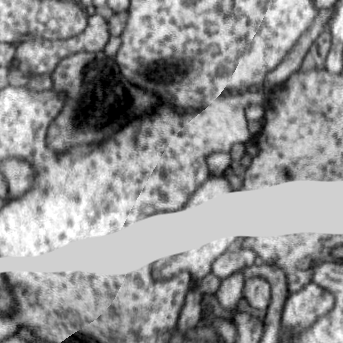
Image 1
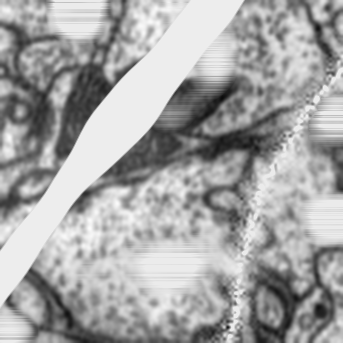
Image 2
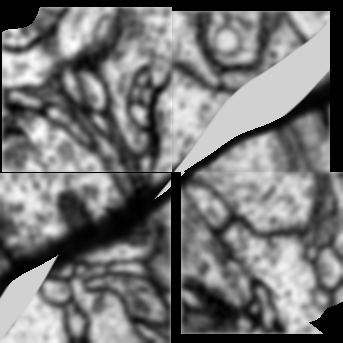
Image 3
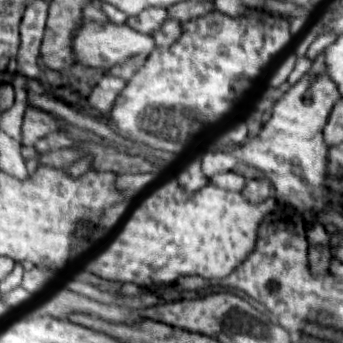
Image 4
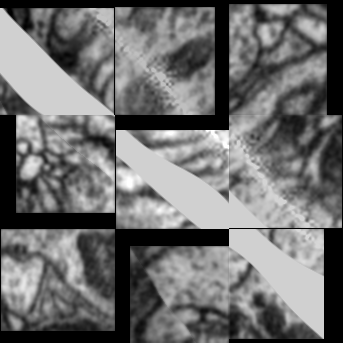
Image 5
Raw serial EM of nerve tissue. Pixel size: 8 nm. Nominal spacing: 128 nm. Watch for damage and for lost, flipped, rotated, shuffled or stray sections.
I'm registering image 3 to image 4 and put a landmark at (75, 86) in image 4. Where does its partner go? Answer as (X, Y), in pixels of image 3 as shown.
(152, 307)

